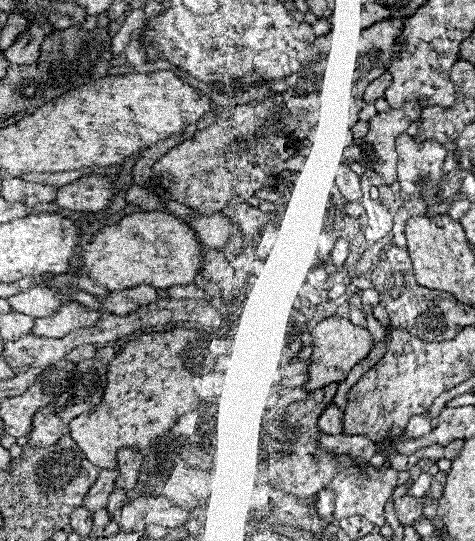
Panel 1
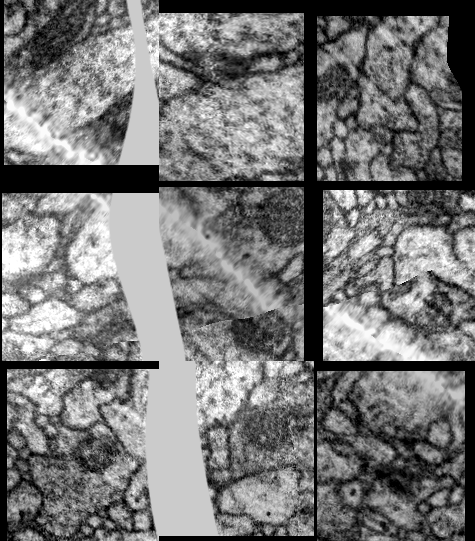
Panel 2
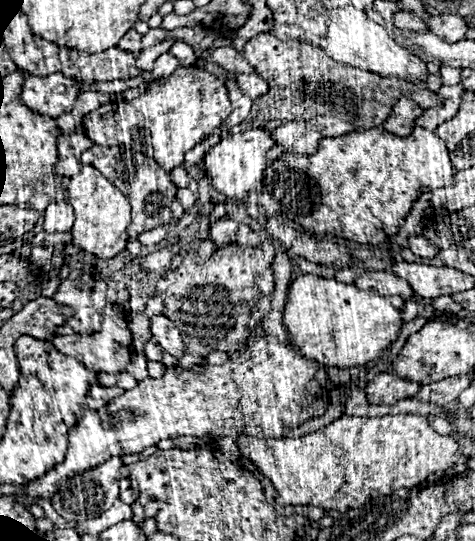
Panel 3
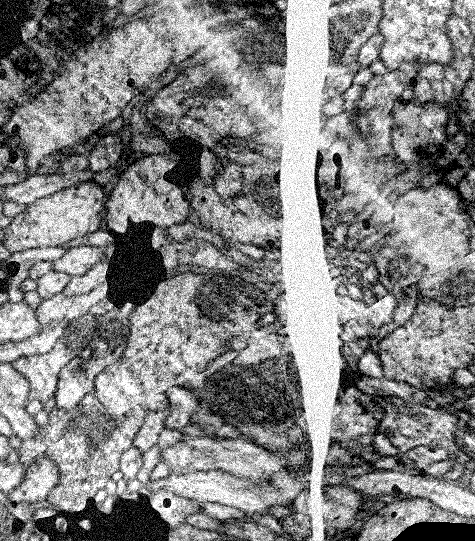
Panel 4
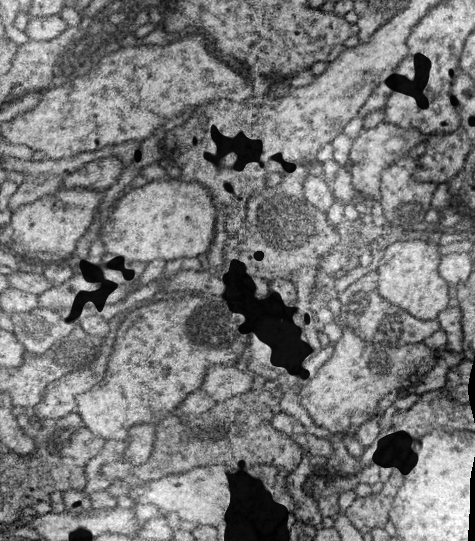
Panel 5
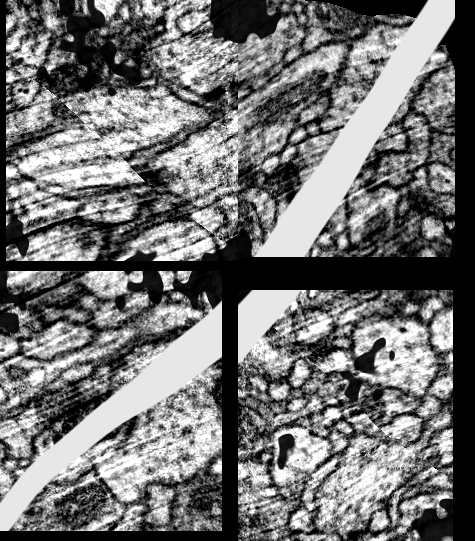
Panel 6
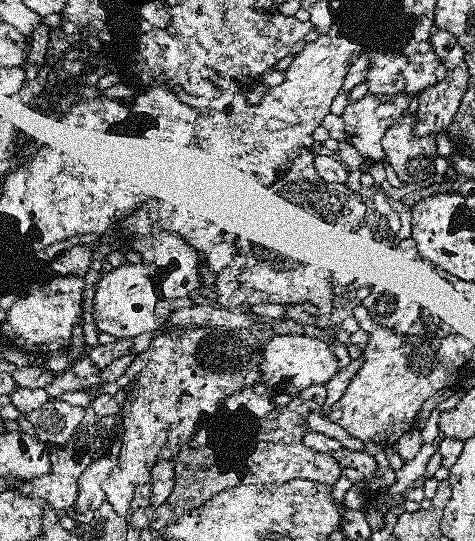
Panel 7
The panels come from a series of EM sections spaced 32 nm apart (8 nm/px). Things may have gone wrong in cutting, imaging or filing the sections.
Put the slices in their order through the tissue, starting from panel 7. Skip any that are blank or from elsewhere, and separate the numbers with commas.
7, 5, 3, 2, 6, 1, 4

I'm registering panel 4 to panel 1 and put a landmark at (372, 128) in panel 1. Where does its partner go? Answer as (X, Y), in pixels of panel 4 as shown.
(367, 92)

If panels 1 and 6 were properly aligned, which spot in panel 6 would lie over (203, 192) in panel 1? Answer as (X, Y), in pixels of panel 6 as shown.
(198, 185)

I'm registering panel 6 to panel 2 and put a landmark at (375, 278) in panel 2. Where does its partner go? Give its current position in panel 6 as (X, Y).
(333, 369)

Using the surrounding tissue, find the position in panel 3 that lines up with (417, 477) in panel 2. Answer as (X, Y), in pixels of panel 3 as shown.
(201, 30)

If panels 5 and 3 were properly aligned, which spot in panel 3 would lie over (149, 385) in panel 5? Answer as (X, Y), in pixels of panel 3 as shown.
(374, 165)

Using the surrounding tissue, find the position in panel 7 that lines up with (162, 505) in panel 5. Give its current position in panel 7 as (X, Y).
(186, 540)

